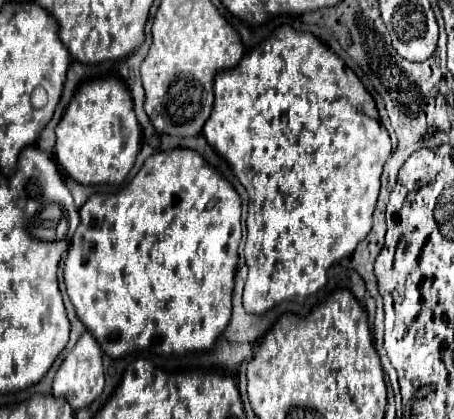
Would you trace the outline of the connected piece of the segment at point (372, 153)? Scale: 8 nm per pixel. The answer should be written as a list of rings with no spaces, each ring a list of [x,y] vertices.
[[[282,25],[266,41],[262,41],[256,49],[246,53],[234,69],[226,69],[214,77],[214,107],[212,107],[212,113],[204,125],[204,137],[232,165],[238,181],[244,185],[244,189],[248,191],[248,197],[250,197],[248,219],[246,219],[248,239],[246,239],[246,247],[244,247],[246,265],[248,265],[248,277],[246,277],[246,287],[244,287],[246,311],[258,315],[258,313],[272,309],[280,301],[304,303],[308,295],[316,293],[326,283],[330,265],[342,257],[348,257],[356,249],[356,245],[370,233],[372,213],[376,209],[376,199],[378,199],[378,191],[380,191],[382,167],[392,153],[390,135],[380,121],[374,97],[362,85],[362,81],[356,77],[356,73],[350,67],[346,67],[346,63],[340,57],[336,57],[336,53],[332,49],[328,49],[318,37],[314,37],[312,33],[294,31],[290,25]]]

